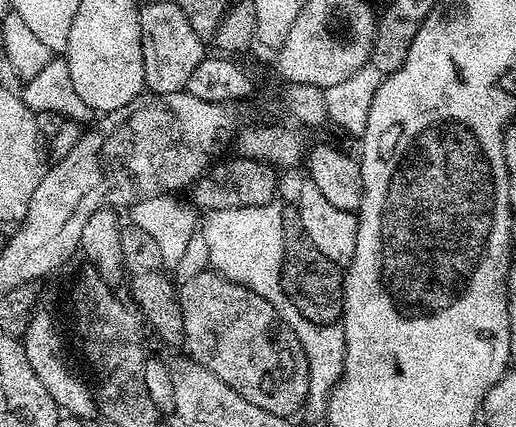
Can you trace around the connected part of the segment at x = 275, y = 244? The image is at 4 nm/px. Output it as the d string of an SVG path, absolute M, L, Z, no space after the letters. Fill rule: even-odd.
M273 203L266 206L238 207L237 209L214 210L203 218L202 232L210 251L209 266L239 285L245 285L250 291L262 295L270 307L276 309L286 324L292 328L294 335L302 343L302 351L306 351L308 360L308 399L307 408L325 408L328 394L337 386L341 374L346 371L348 347L344 338L346 329L343 324L319 325L310 323L290 303L290 299L280 286L280 272L284 262L284 232L282 231L283 208Z

